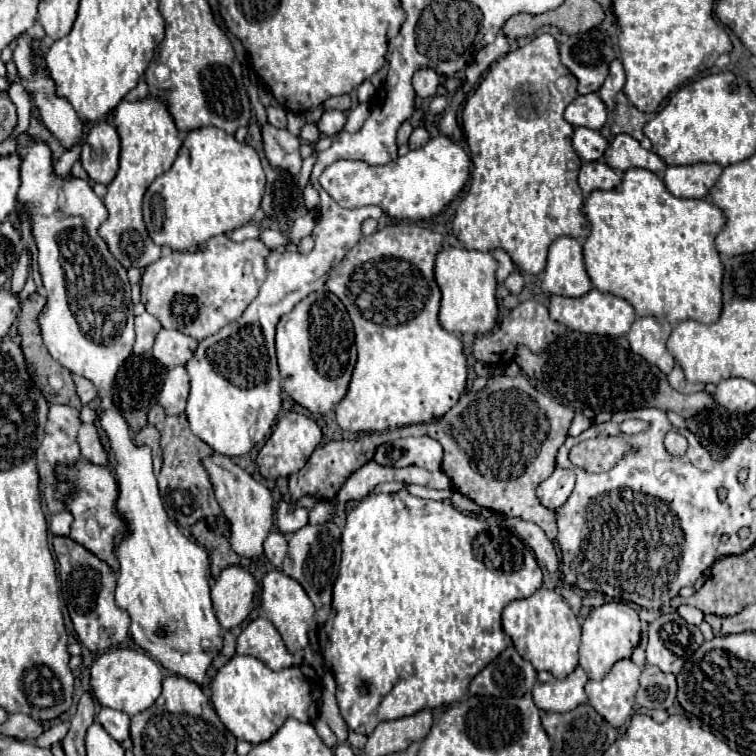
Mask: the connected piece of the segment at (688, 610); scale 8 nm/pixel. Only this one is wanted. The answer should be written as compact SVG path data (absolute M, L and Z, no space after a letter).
M681 606L681 608L677 608L677 612L679 612L689 624L699 626L704 621L704 614L699 612L697 608L693 608L693 606Z

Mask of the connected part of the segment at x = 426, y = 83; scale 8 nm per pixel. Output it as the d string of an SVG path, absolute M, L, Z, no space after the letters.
M421 68L413 76L413 88L415 88L419 98L435 96L437 94L437 86L439 86L439 74L433 68Z

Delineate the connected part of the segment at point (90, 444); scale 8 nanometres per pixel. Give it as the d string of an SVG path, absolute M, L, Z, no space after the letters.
M83 424L79 428L77 442L79 442L79 448L81 448L81 456L85 460L99 464L99 466L105 466L109 462L107 452L103 450L103 444L101 444L101 438L99 438L99 430L97 430L95 424Z

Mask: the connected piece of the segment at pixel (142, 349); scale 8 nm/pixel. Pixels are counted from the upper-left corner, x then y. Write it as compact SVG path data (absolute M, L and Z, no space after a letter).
M141 314L135 318L135 346L133 352L135 354L147 354L153 348L157 330L161 330L161 324L155 316L151 314Z

